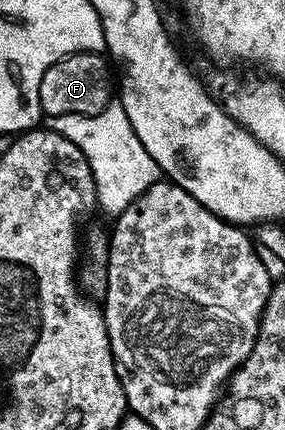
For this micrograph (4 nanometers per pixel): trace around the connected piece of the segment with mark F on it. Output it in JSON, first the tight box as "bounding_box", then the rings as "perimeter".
{"bounding_box":[38,51,114,117],"perimeter":[[[81,51],[79,55],[67,55],[59,59],[42,77],[42,85],[38,89],[40,98],[40,110],[45,116],[55,117],[58,115],[96,115],[103,107],[107,107],[114,99],[114,71],[109,60],[103,54],[90,51]]]}

